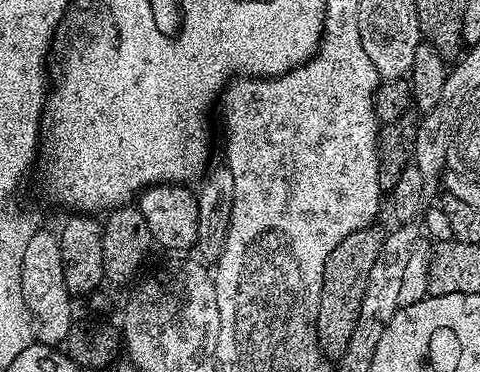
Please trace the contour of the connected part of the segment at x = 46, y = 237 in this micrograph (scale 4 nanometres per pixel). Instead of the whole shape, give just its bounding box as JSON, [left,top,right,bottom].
[21,230,77,345]

